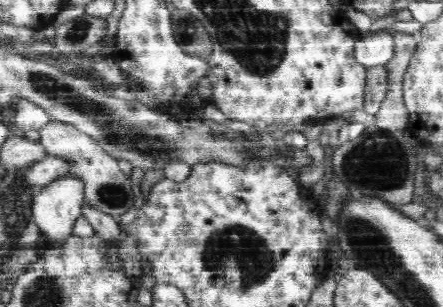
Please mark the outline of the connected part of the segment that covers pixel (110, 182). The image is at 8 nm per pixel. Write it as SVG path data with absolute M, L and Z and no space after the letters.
M55 120L45 124L45 128L41 128L39 134L40 142L47 150L46 156L69 161L71 167L67 174L78 176L78 178L82 178L83 182L86 182L85 206L88 204L89 207L113 217L117 222L125 212L135 209L133 205L135 194L132 192L130 178L123 176L118 166L118 160L106 154L96 144L93 137L81 132L73 124Z

